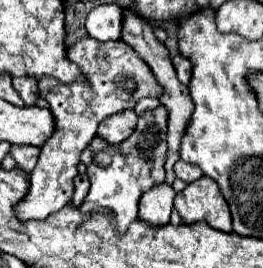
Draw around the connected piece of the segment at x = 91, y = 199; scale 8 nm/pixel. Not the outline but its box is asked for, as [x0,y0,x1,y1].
[79,105,167,233]

